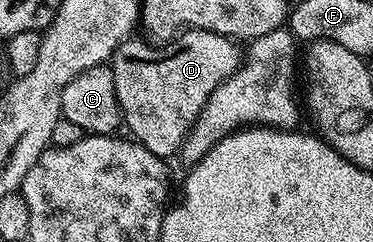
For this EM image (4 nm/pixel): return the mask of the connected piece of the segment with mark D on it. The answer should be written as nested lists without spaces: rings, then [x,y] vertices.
[[[202,28],[182,31],[160,46],[140,39],[127,39],[113,51],[111,67],[121,118],[129,127],[128,135],[151,154],[176,157],[213,91],[241,67],[243,48],[228,36]]]

